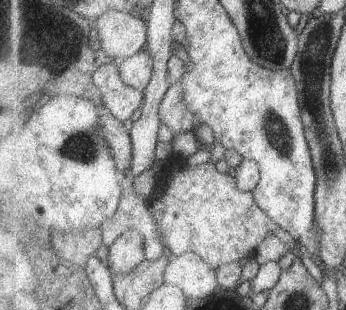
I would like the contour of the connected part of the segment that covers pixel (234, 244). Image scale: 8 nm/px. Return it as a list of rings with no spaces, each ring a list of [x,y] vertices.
[[[173,154],[169,156],[171,158],[170,164],[165,167],[157,193],[154,195],[162,201],[163,205],[159,216],[155,216],[155,212],[149,212],[148,196],[143,198],[143,196],[135,194],[135,188],[133,188],[135,177],[133,175],[122,177],[122,199],[119,210],[102,224],[105,245],[115,244],[117,237],[123,232],[137,230],[145,236],[145,252],[147,252],[147,260],[151,260],[151,262],[161,258],[165,252],[176,255],[184,252],[195,252],[203,260],[207,260],[211,268],[219,268],[227,262],[229,264],[231,262],[243,263],[245,260],[249,260],[255,254],[255,248],[263,242],[265,237],[275,236],[281,241],[289,238],[289,232],[283,230],[275,220],[271,220],[271,216],[267,216],[267,213],[259,206],[258,201],[255,200],[255,194],[252,191],[243,191],[239,188],[236,176],[219,172],[215,168],[215,163],[207,162],[188,166],[187,163],[184,163],[183,157],[175,157]]]

